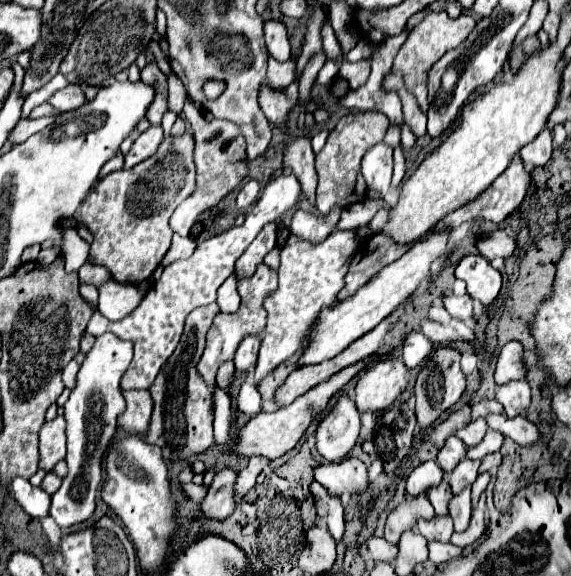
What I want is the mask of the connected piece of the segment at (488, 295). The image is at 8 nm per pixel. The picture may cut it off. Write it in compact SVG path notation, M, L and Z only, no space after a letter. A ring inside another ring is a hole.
M467 255L455 267L455 277L467 283L467 291L483 305L491 305L501 291L501 273L481 255Z

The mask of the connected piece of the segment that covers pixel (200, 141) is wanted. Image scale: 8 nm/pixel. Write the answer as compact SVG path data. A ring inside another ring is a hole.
M187 99L183 107L185 119L191 123L193 135L195 135L195 165L197 165L197 189L195 193L185 199L171 215L171 229L179 233L181 237L189 237L189 231L193 223L199 219L199 215L211 207L215 207L231 189L239 185L239 181L247 175L247 155L245 155L245 139L239 133L239 127L231 121L213 119L205 121L199 113L199 109L193 105L191 99Z

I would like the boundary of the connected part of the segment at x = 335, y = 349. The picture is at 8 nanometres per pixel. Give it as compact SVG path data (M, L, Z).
M447 233L429 235L429 237L425 237L425 241L415 243L409 249L409 253L405 253L401 259L397 259L391 265L387 265L385 269L381 269L371 281L367 281L355 293L355 297L351 297L347 301L341 301L335 307L323 309L321 317L319 317L319 323L315 325L315 329L309 337L309 347L305 349L299 365L315 365L315 363L321 363L325 359L331 359L337 353L341 353L349 343L353 343L355 339L359 339L361 335L371 331L397 305L401 305L405 299L415 295L419 285L425 279L429 279L431 263L437 261L445 251L447 251Z

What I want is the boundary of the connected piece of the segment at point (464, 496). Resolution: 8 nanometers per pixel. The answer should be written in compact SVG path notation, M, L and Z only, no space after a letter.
M465 487L461 495L455 495L449 505L449 515L455 521L455 531L465 531L471 517L471 487Z

